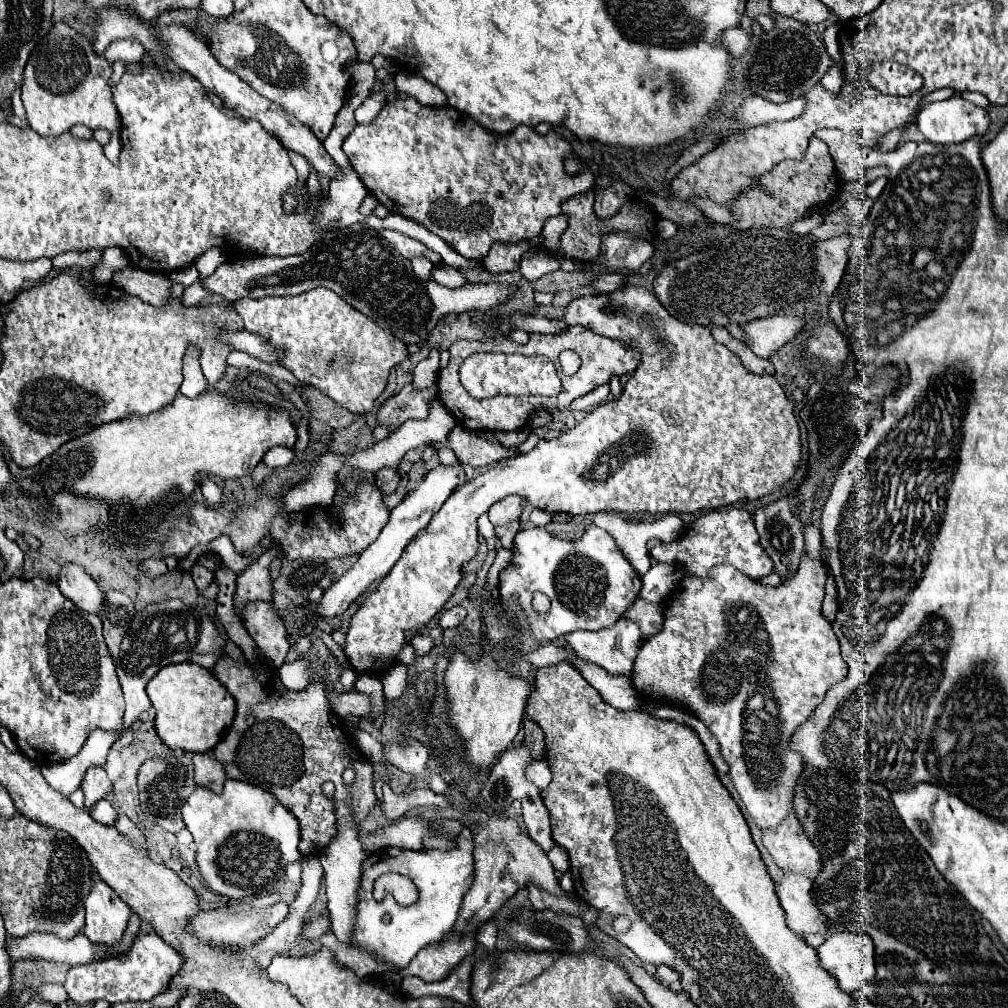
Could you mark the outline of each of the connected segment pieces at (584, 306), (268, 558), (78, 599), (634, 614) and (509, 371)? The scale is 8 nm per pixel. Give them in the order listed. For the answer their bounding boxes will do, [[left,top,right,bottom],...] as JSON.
[[344,286,800,678],[234,544,282,618],[58,564,104,614],[626,598,664,638],[460,354,561,398]]

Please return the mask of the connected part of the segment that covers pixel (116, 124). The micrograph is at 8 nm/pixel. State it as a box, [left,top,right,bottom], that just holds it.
[22,22,120,136]

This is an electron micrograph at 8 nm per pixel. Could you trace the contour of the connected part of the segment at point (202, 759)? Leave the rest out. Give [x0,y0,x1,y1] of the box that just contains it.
[192,752,226,794]

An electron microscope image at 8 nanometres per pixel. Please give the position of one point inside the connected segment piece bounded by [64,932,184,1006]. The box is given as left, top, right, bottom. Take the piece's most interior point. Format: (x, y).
(146, 969)

